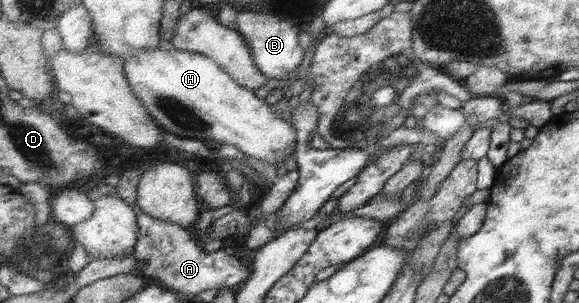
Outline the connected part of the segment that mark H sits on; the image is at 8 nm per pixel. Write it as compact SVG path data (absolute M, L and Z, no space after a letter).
M162 48L142 51L123 61L126 78L138 94L147 111L159 119L159 125L169 133L179 137L191 137L199 141L215 141L221 145L233 145L247 156L255 157L263 163L280 163L296 148L296 131L286 117L276 117L271 106L260 99L249 88L239 85L213 59L193 51Z

